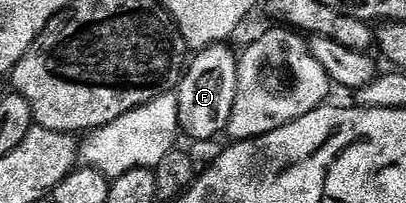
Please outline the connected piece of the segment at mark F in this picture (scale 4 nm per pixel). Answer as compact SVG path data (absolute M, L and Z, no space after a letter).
M229 44L210 45L189 62L176 86L180 107L180 129L191 142L215 140L225 134L226 124L232 115L232 103L236 103L238 82L238 57L229 49Z

